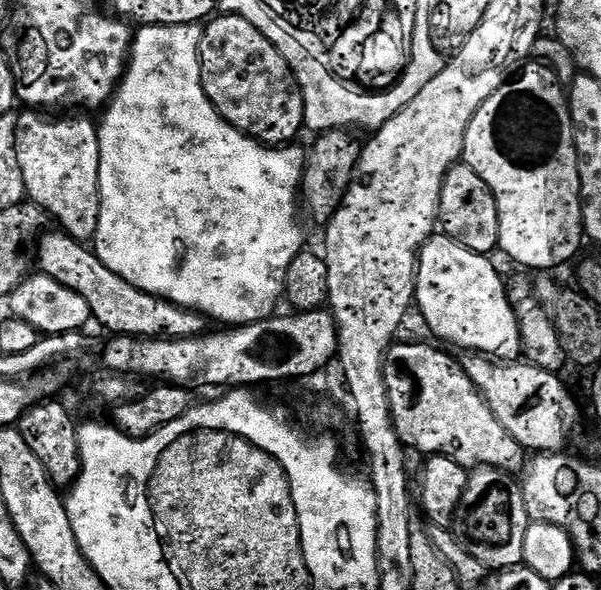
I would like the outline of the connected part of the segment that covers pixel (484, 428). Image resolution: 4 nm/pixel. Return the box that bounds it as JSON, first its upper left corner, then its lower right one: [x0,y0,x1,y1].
[384,342,526,472]

